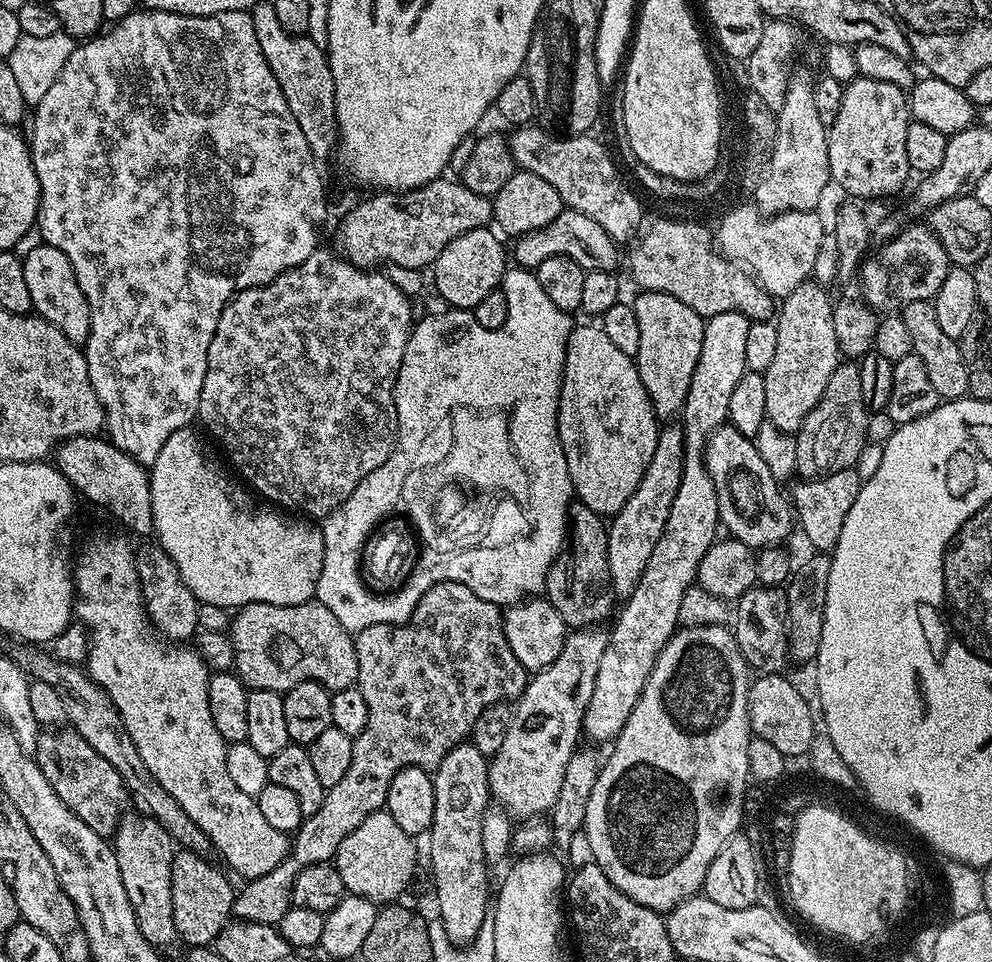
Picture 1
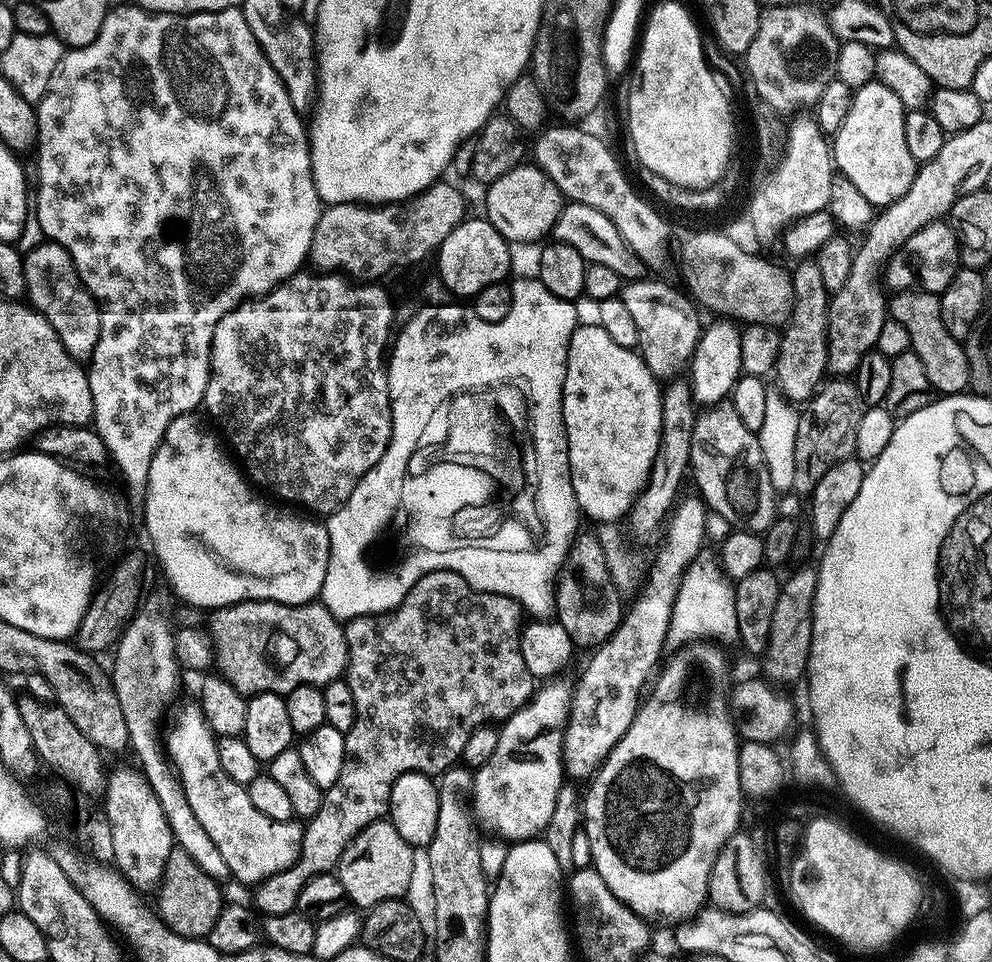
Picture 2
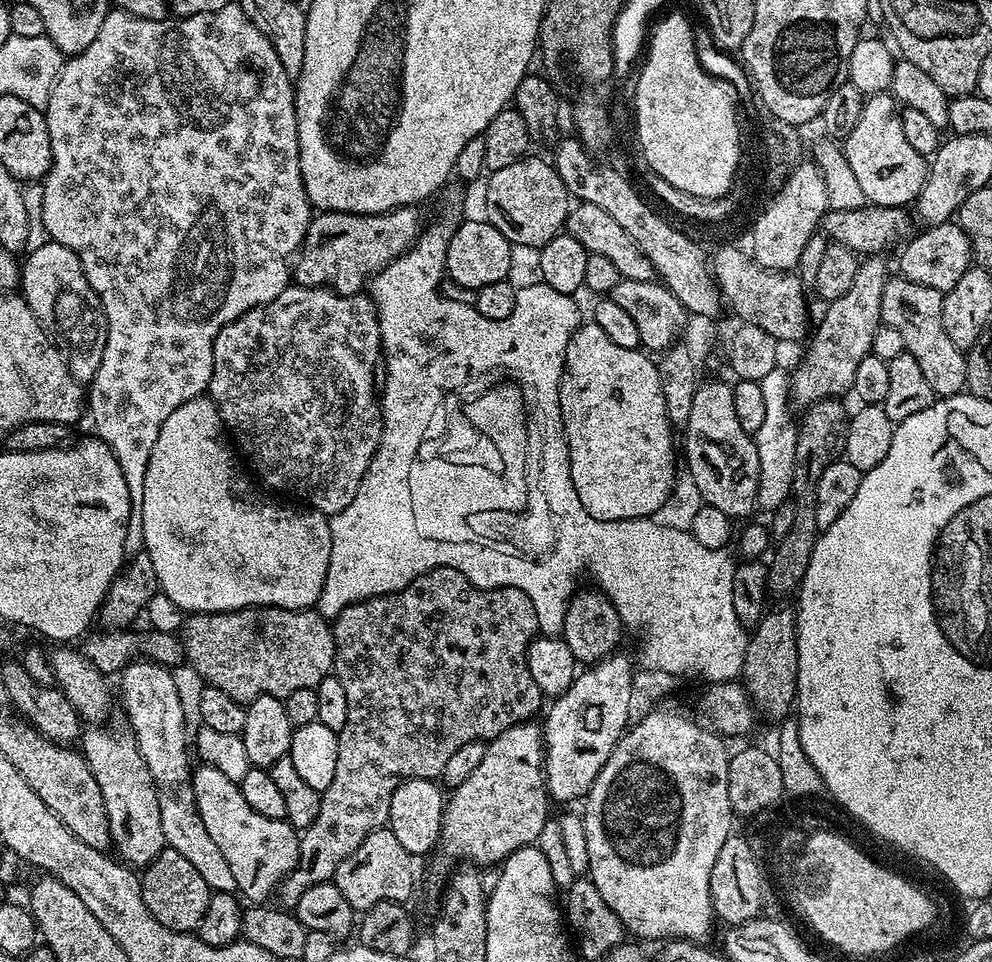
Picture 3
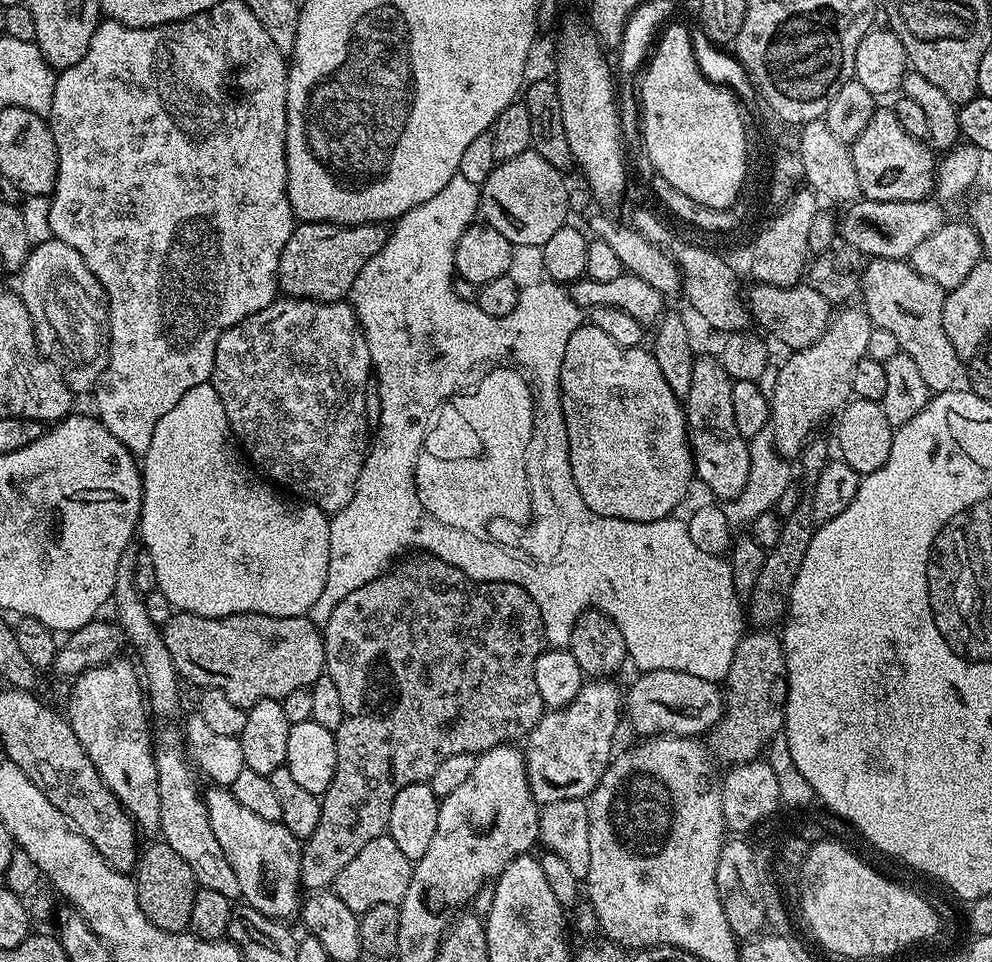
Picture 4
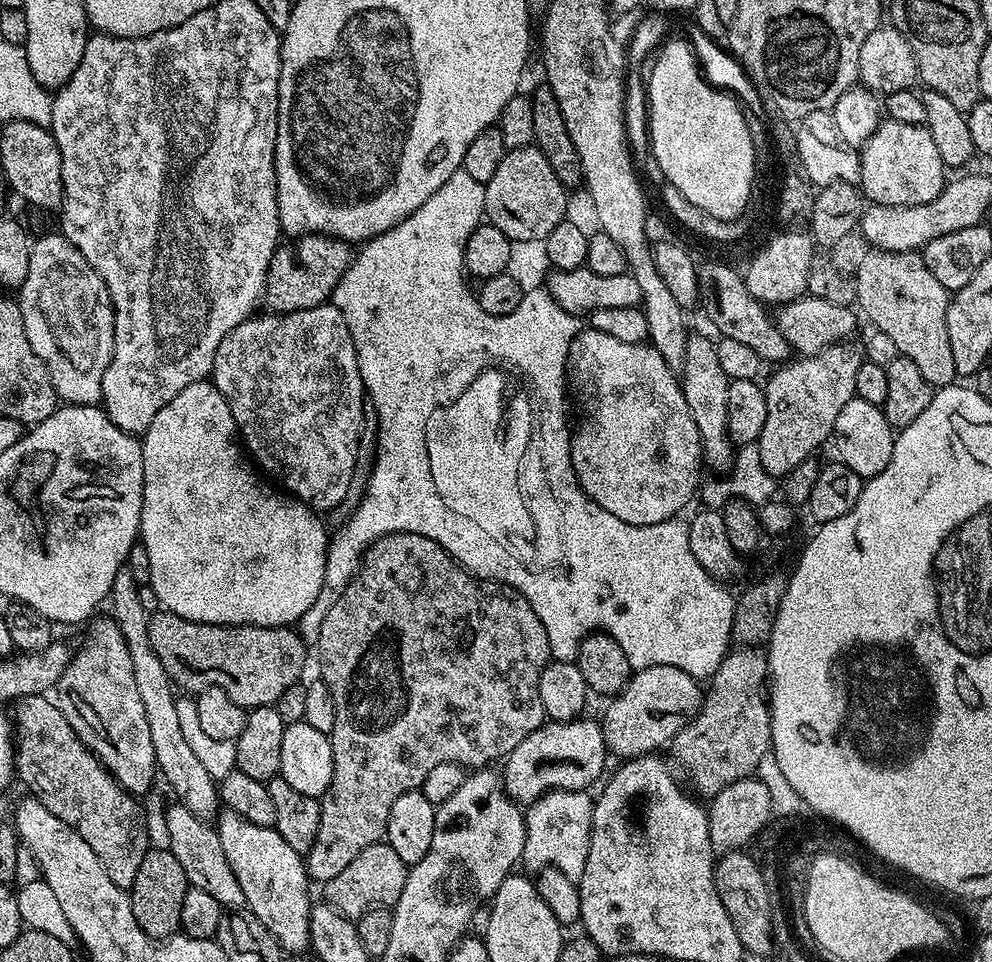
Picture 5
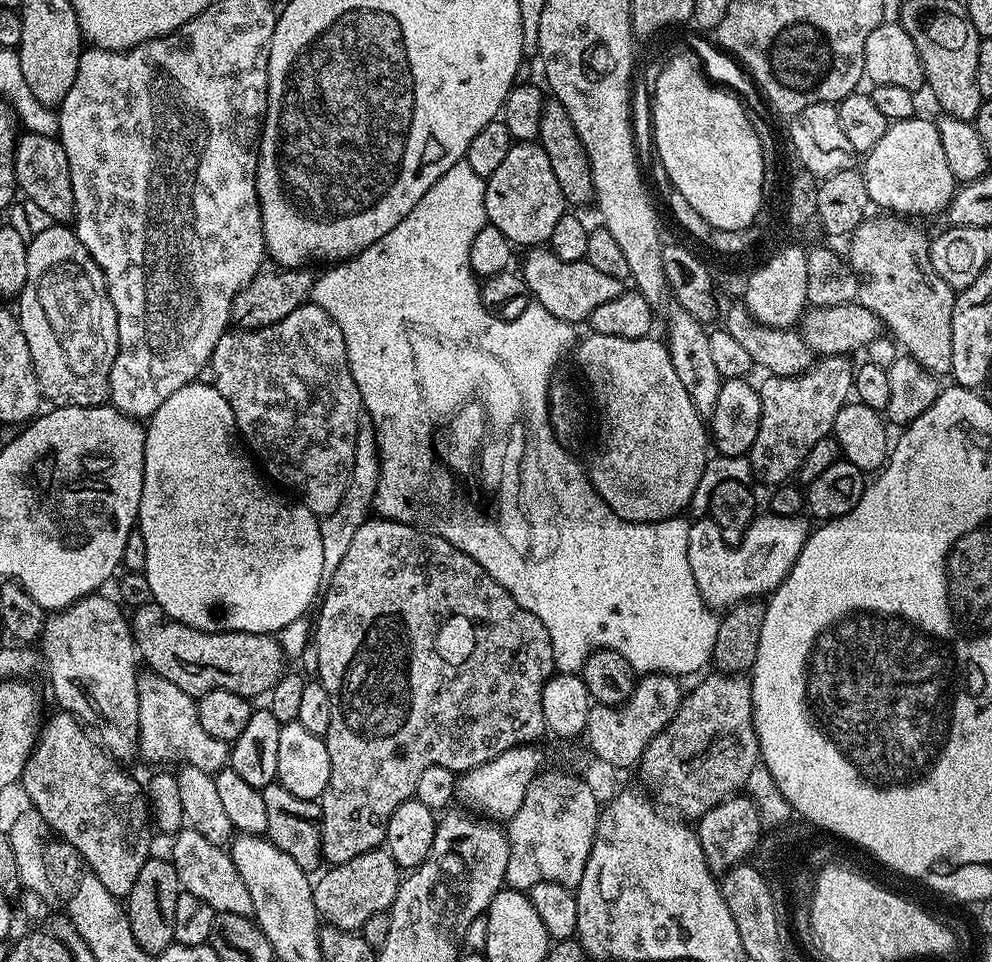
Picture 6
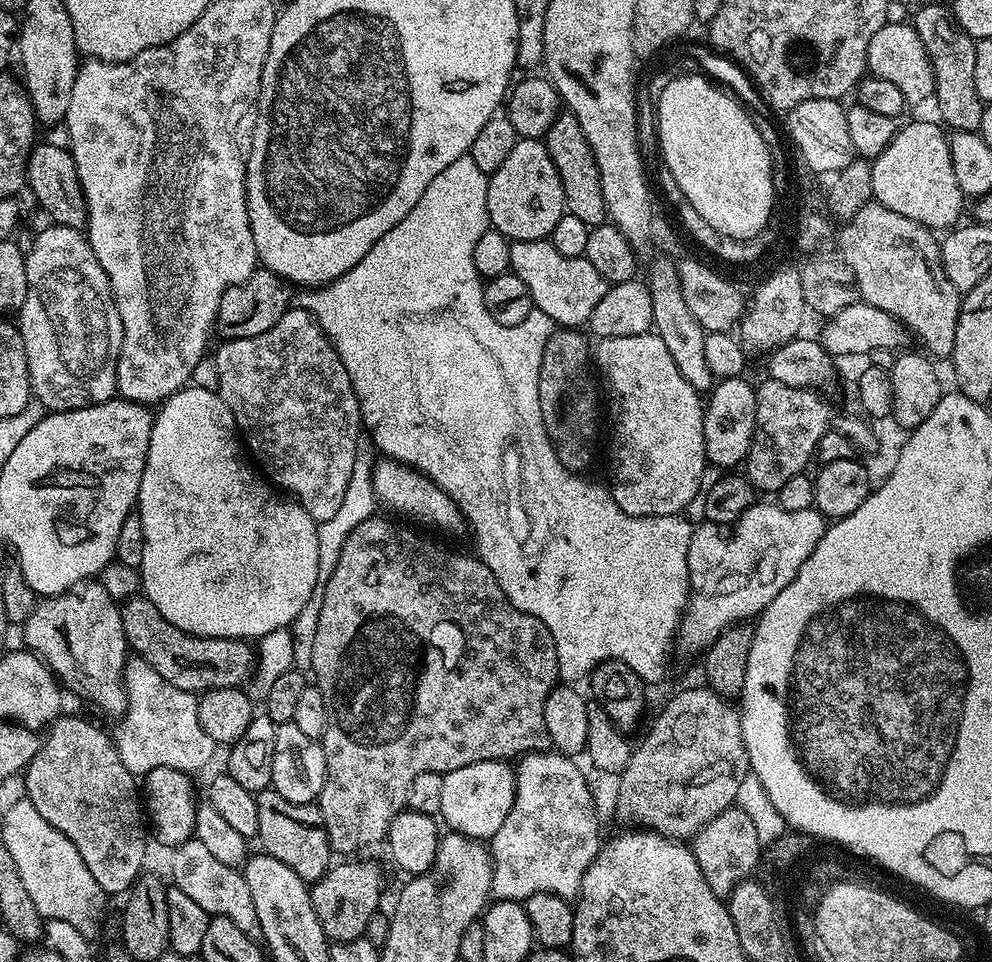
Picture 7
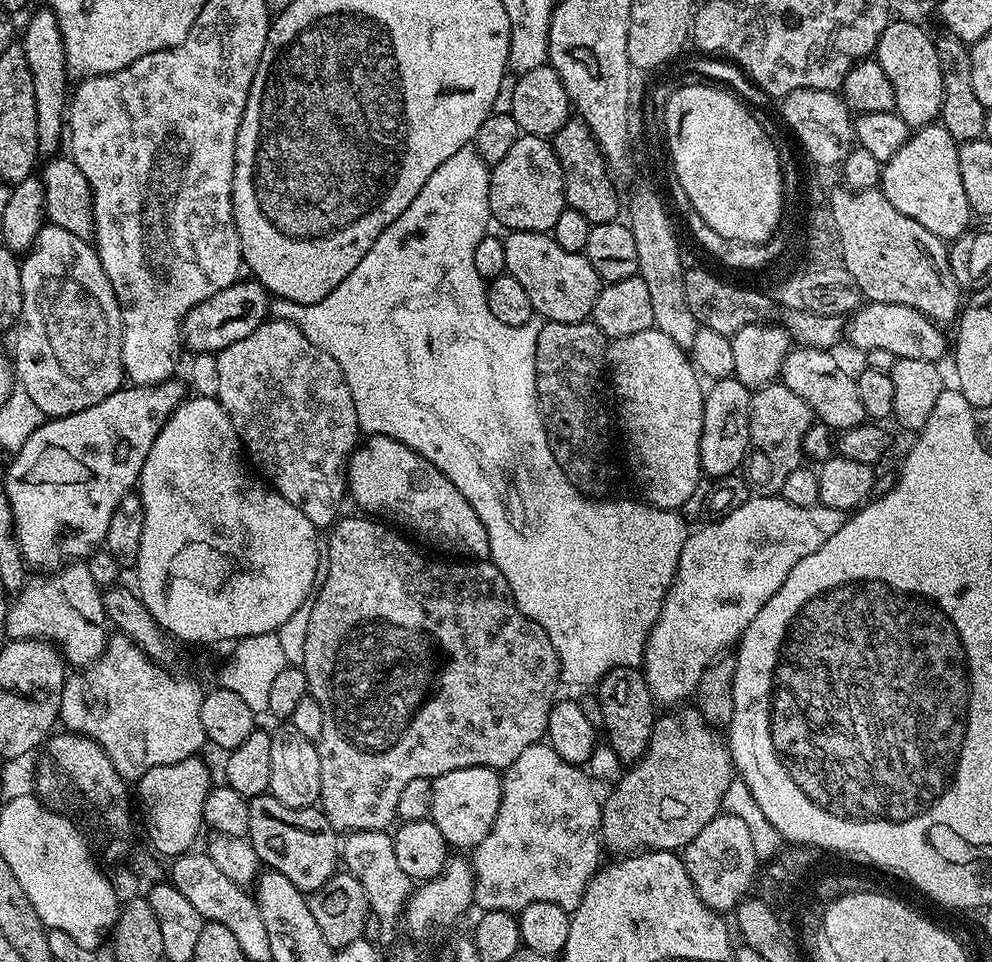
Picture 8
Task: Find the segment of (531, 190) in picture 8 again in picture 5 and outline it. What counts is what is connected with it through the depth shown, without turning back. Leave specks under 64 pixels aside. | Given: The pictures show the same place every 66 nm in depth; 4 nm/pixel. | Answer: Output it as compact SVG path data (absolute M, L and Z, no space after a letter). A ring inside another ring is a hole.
M535 146L514 148L507 152L498 166L494 178L484 185L484 214L487 223L493 224L502 234L512 240L542 239L548 237L550 230L566 218L568 196L564 184L550 170L550 162Z

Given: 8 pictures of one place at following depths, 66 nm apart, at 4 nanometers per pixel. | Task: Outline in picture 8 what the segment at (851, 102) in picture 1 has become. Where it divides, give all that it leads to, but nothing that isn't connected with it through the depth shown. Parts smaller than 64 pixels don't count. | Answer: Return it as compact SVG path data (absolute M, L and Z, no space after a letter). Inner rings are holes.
M939 122L915 129L909 135L906 146L883 165L879 191L894 206L902 210L906 218L914 218L918 226L926 226L930 234L942 241L957 240L969 231L968 219L973 219L972 208L966 202L966 190L962 187L962 174L958 170L958 141Z

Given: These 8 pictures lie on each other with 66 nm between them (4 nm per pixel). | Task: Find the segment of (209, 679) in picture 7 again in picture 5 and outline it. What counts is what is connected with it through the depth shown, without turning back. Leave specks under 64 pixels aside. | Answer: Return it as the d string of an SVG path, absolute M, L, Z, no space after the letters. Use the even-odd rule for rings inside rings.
M163 610L151 613L148 624L154 654L177 689L189 688L189 693L195 694L207 688L221 688L230 694L232 701L238 702L238 706L249 710L275 705L286 689L299 684L302 664L310 653L309 645L292 626L271 628L257 624L203 624Z

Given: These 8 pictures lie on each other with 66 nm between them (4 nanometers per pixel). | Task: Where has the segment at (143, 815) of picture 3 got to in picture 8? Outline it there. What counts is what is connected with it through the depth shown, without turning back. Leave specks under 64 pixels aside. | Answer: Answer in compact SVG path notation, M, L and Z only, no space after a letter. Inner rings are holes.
M68 562L55 569L51 574L44 574L41 580L33 579L31 583L9 603L6 614L6 626L2 629L8 640L47 640L56 645L61 656L72 666L87 666L104 653L108 646L110 621L104 613L104 594L90 574L87 563Z

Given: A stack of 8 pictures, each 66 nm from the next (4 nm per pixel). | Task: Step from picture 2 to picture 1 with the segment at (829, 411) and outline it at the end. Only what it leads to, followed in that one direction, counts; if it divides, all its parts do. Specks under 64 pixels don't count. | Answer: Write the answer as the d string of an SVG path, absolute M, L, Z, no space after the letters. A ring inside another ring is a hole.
M841 362L830 374L830 382L814 410L806 414L802 426L794 433L796 472L804 478L829 476L838 470L856 468L856 452L864 448L869 439L870 409L862 398L862 374L856 362Z

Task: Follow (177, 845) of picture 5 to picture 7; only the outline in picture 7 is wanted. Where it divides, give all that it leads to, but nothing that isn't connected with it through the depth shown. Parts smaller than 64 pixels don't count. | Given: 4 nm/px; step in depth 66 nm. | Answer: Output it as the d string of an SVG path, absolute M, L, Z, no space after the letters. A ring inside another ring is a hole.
M195 838L188 839L184 844L173 847L170 854L172 854L171 883L174 887L182 890L182 894L190 894L190 898L194 898L194 902L198 902L198 906L202 906L202 910L206 910L209 917L230 918L230 922L241 927L242 934L253 938L260 936L260 923L258 922L258 913L254 911L254 898L250 898L250 886L246 886L246 878L239 867L232 867L215 859L209 853L209 849Z

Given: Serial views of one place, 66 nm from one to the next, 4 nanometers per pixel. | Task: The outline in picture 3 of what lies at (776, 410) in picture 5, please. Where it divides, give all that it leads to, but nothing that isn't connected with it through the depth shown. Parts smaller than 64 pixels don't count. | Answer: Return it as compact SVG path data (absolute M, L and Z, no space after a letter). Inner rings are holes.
M872 254L861 263L858 274L854 274L854 282L850 285L850 290L842 294L842 298L831 301L824 312L824 317L820 320L820 325L815 325L810 339L807 341L808 353L800 360L800 365L791 369L791 403L793 405L804 404L811 406L817 404L820 400L829 398L840 398L845 394L851 393L854 374L858 370L862 358L866 358L872 351L874 342L874 330L882 323L880 319L880 302L882 300L882 290L884 283L890 278L890 272L884 265L885 257L880 254Z

